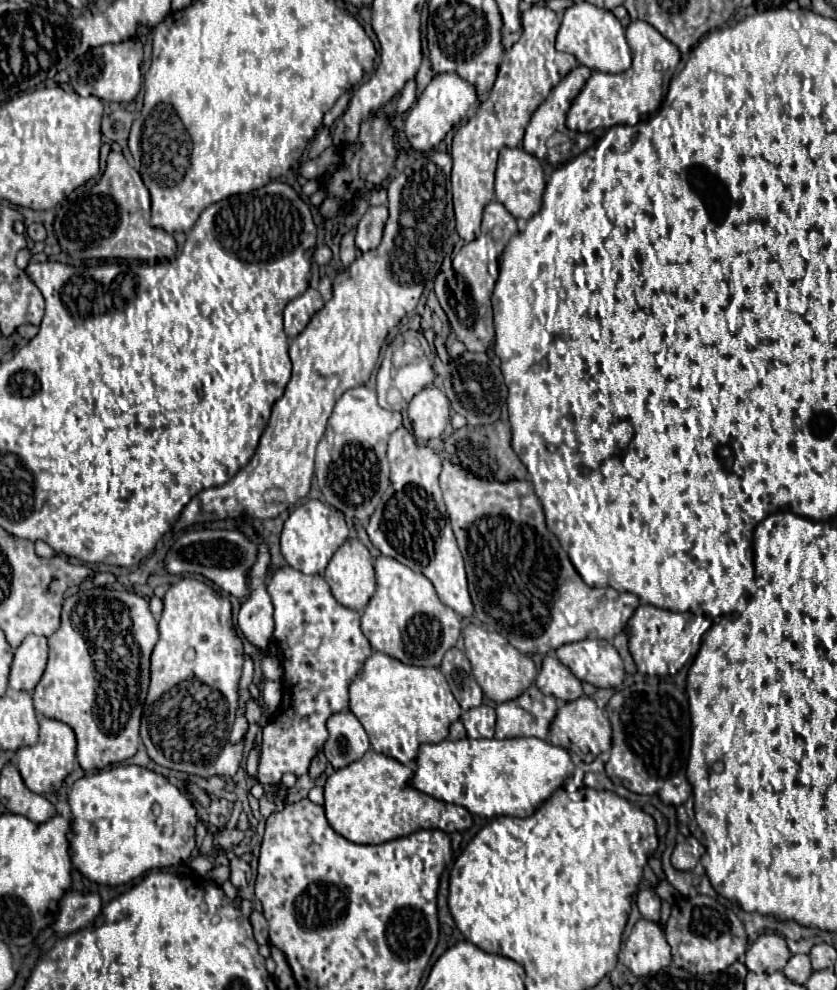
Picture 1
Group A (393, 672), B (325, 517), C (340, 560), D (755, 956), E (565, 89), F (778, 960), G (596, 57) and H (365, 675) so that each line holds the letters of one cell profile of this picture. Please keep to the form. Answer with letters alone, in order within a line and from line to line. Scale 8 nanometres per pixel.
A H
B
C
D F
E
G

